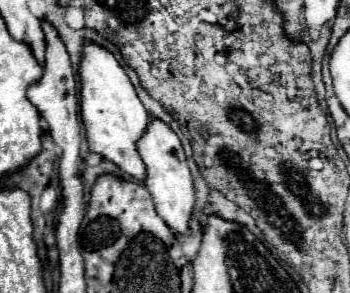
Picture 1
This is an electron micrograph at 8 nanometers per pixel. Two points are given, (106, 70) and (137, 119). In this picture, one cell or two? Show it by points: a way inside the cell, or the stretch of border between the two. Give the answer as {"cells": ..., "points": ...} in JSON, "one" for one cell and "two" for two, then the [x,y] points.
{"cells":"one","points":[[125,96]]}

